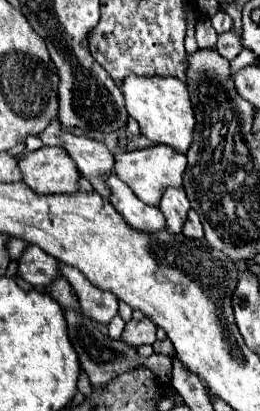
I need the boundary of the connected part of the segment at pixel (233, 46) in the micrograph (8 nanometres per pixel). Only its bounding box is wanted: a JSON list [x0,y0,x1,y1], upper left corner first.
[215,31,243,61]

